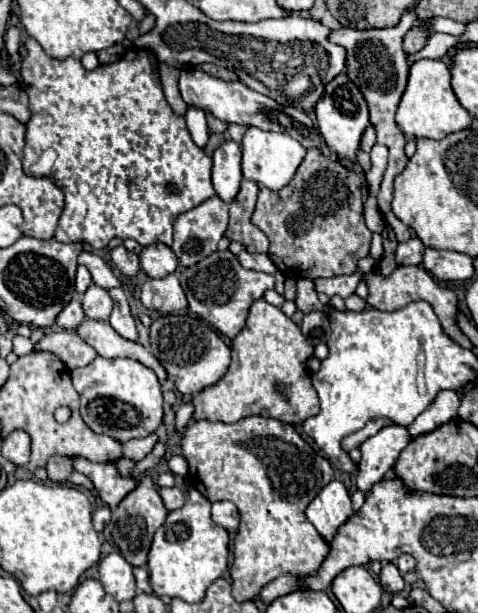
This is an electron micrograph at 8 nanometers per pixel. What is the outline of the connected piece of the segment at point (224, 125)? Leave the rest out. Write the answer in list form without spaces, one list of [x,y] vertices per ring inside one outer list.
[[[206,110],[206,118],[208,118],[208,130],[212,134],[222,134],[222,132],[228,130],[228,122],[222,122],[222,120],[214,118],[214,114],[210,114],[208,110]]]

